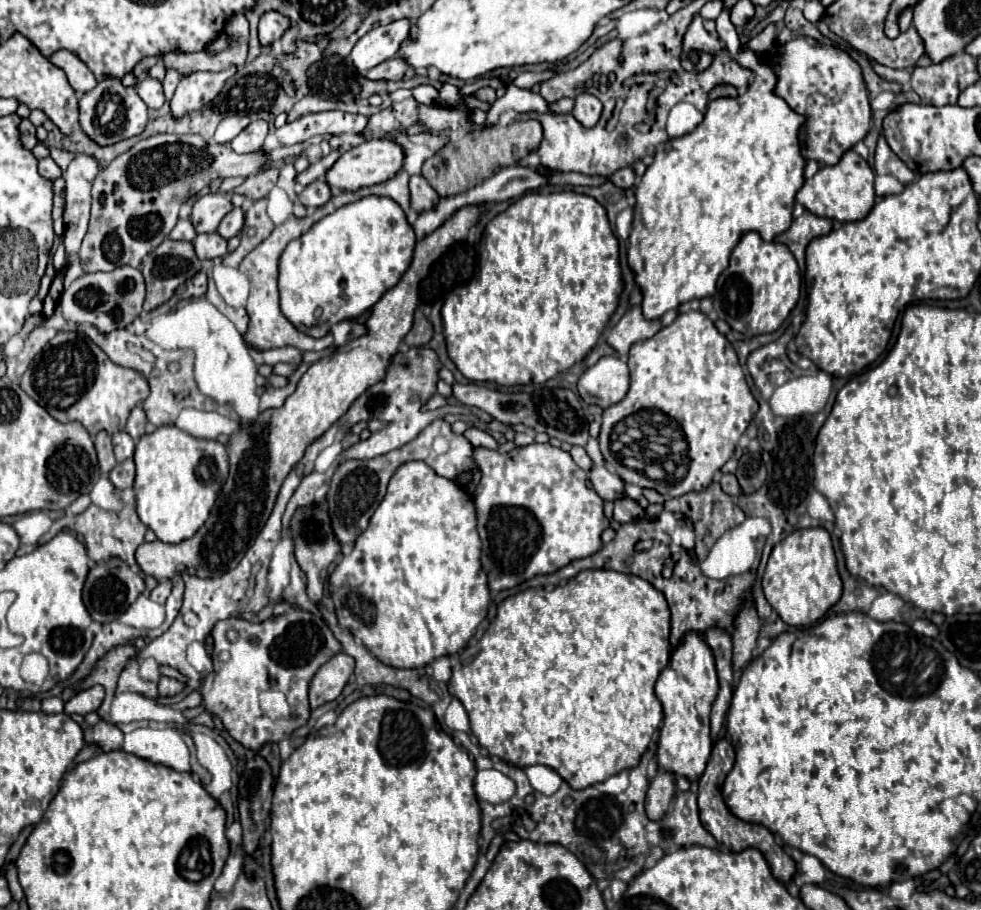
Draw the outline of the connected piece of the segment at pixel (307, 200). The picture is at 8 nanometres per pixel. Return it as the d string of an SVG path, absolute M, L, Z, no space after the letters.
M323 178L311 182L309 186L305 186L305 190L299 194L299 202L305 208L317 208L323 206L327 200L331 198L331 190L327 186L327 182Z

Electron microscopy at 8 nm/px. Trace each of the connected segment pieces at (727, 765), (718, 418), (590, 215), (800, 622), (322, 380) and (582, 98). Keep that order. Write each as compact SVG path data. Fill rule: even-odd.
M719 740L719 742L713 746L713 752L711 752L711 758L709 758L709 762L707 762L707 768L705 768L703 776L699 778L699 812L701 812L701 822L703 822L703 826L715 836L715 840L717 840L719 844L727 846L731 852L741 852L741 850L745 850L745 848L757 848L757 850L765 856L769 868L771 868L771 872L773 872L773 876L775 876L779 882L787 884L787 882L791 882L793 876L797 874L797 866L795 866L795 862L793 862L791 858L789 858L789 866L783 866L783 862L785 862L785 852L783 852L783 848L775 842L775 836L773 836L765 826L761 826L761 824L749 824L749 822L739 820L737 816L733 816L733 814L729 812L729 808L727 808L725 802L723 802L721 788L723 788L725 776L727 776L729 770L733 768L733 762L735 762L733 746L731 746L727 740Z
M689 310L679 314L673 324L661 328L655 336L635 342L629 350L629 370L631 388L627 396L603 410L599 446L605 466L627 484L651 488L669 498L705 490L711 484L713 474L733 456L737 440L759 408L751 396L735 348L719 334L709 316ZM627 416L637 418L645 440L667 448L663 480L651 480L645 474L623 466L611 452L609 436L613 426Z
M573 190L565 192L551 192L551 194L539 194L531 192L521 196L517 202L513 202L505 212L497 214L487 226L485 226L485 236L481 242L481 252L479 252L479 268L475 278L461 286L455 288L449 296L447 302L443 304L441 316L443 316L443 326L445 326L445 342L447 342L447 352L451 360L457 364L459 372L477 382L497 382L503 386L513 386L513 384L529 384L529 382L545 382L559 372L569 370L575 362L583 360L591 348L597 344L605 324L609 322L611 314L615 312L619 304L619 294L623 292L623 276L621 276L621 264L619 264L619 240L615 238L607 210L591 196L587 194L577 194Z
M805 528L791 532L783 542L775 544L765 574L763 574L763 592L767 602L773 606L773 610L779 614L779 618L791 626L811 626L819 618L825 616L825 612L841 598L841 578L837 572L837 558L833 552L831 536L825 528Z
M469 204L459 208L451 218L447 218L437 230L427 234L417 242L413 262L403 278L383 294L383 298L371 308L371 314L365 322L367 334L353 338L339 346L327 358L317 360L309 366L303 378L297 384L297 390L285 400L279 408L263 410L253 424L239 426L229 442L229 462L231 470L223 484L221 496L217 498L211 516L197 530L193 538L187 538L179 544L165 544L161 540L143 542L135 558L141 570L157 580L173 578L175 574L187 572L199 578L215 578L225 574L233 566L241 562L247 548L265 526L281 482L287 478L289 470L301 460L305 446L317 440L345 410L373 384L377 384L389 366L389 358L399 350L401 340L411 330L417 300L419 300L419 280L423 280L431 268L431 264L445 254L455 242L463 242L467 238L469 228L477 222L479 214L485 210L485 204Z
M581 92L577 98L575 98L575 106L573 106L573 116L575 120L579 120L583 126L595 126L601 118L601 102L593 96L593 94L587 94L587 92Z

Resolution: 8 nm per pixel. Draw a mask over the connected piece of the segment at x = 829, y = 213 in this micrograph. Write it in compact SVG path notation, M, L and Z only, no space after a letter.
M847 150L835 166L821 166L819 172L803 184L803 188L797 192L797 202L801 202L811 214L823 218L835 218L839 222L863 220L875 204L873 180L875 174L867 160L853 150Z

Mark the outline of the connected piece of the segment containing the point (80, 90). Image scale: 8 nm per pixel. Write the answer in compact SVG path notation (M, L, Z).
M57 50L55 54L49 56L49 60L67 74L67 80L77 94L85 94L93 90L93 86L97 84L93 72L87 68L87 64L77 54L69 50Z

